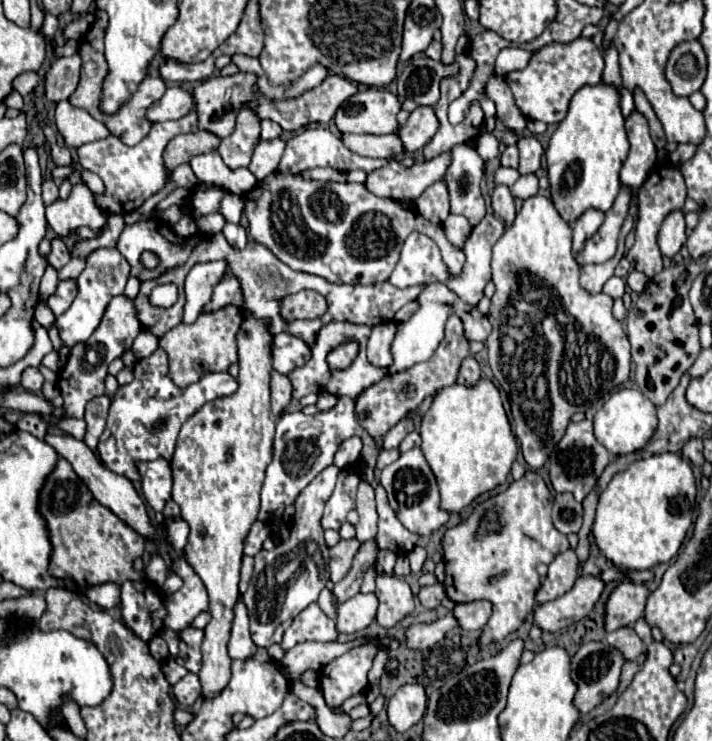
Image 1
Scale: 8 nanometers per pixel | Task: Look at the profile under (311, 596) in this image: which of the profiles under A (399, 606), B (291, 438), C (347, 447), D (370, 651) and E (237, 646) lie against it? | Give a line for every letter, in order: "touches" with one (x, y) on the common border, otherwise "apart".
A: apart
B: touches (311, 481)
C: touches (337, 466)
D: apart
E: touches (248, 621)

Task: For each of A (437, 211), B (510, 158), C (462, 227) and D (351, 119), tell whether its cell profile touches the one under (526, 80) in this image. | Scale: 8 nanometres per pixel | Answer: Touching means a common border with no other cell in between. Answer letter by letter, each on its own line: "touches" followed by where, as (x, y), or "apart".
A: apart
B: apart
C: apart
D: apart

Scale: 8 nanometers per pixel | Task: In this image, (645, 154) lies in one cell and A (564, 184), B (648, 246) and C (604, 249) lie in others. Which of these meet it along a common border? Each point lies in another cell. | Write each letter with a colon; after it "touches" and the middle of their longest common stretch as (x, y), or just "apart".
A: touches (627, 152)
B: touches (645, 178)
C: touches (627, 186)

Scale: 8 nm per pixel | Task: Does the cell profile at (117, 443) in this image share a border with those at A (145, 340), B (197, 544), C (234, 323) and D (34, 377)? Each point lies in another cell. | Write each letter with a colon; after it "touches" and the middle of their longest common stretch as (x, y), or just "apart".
A: touches (148, 355)
B: touches (198, 409)
C: touches (190, 383)
D: apart

